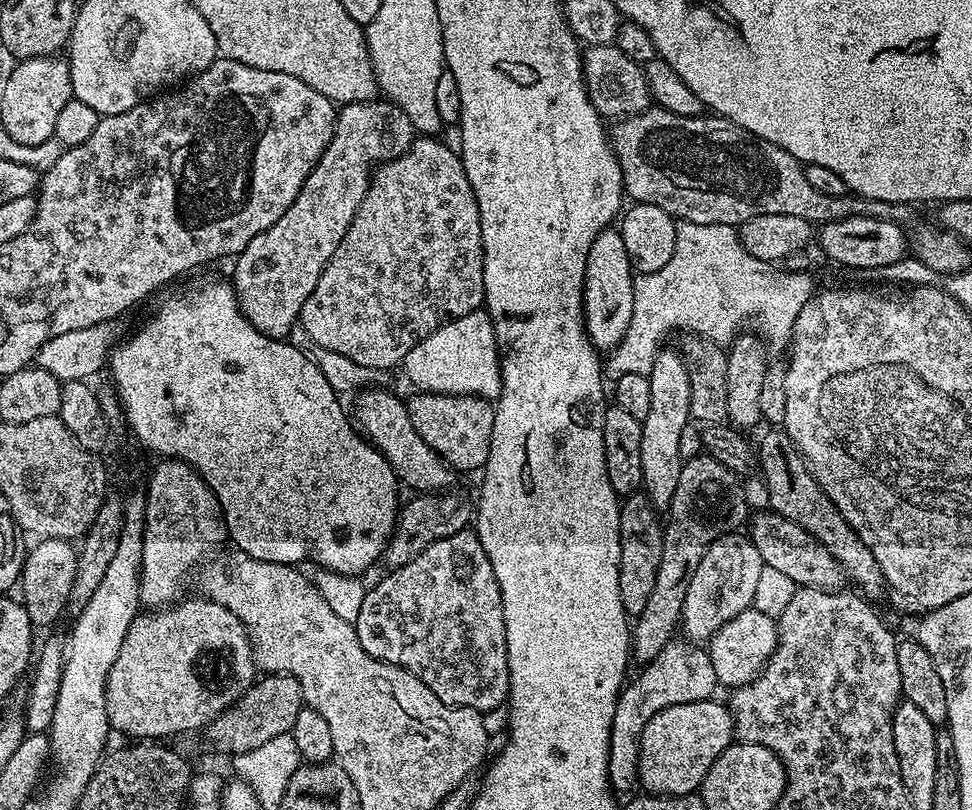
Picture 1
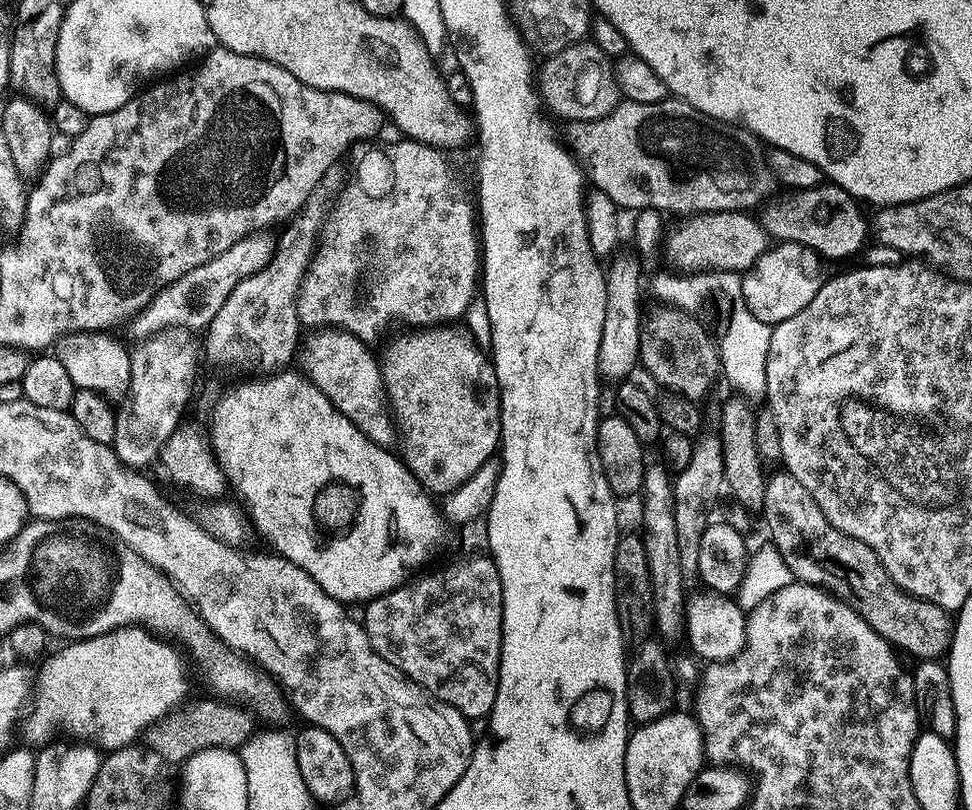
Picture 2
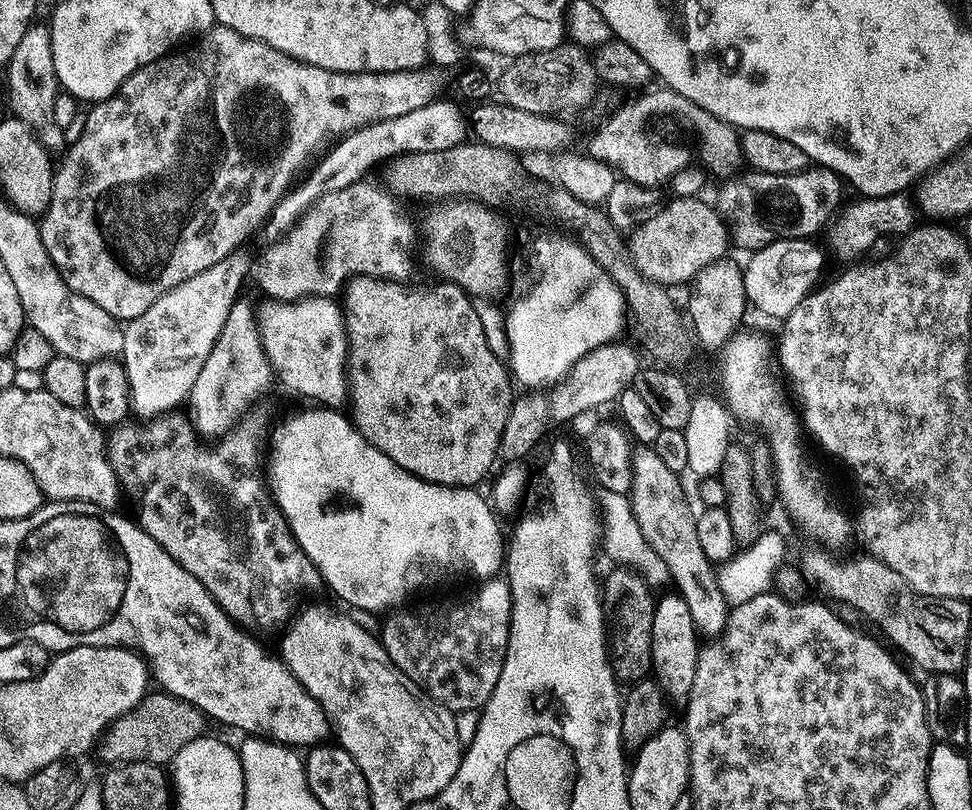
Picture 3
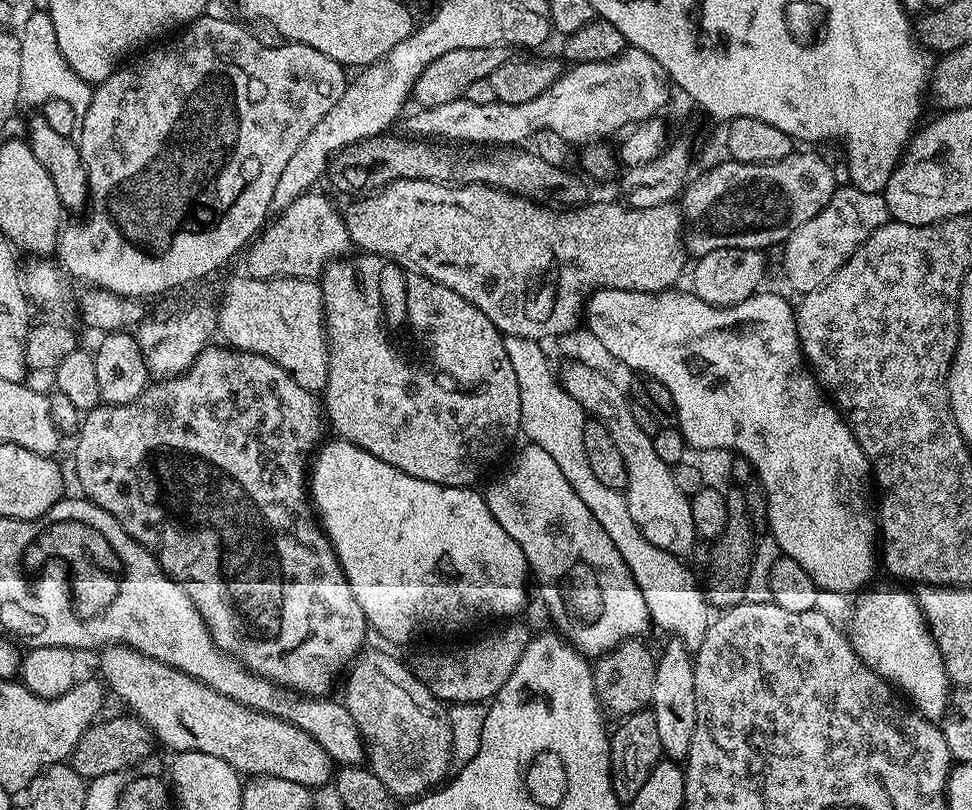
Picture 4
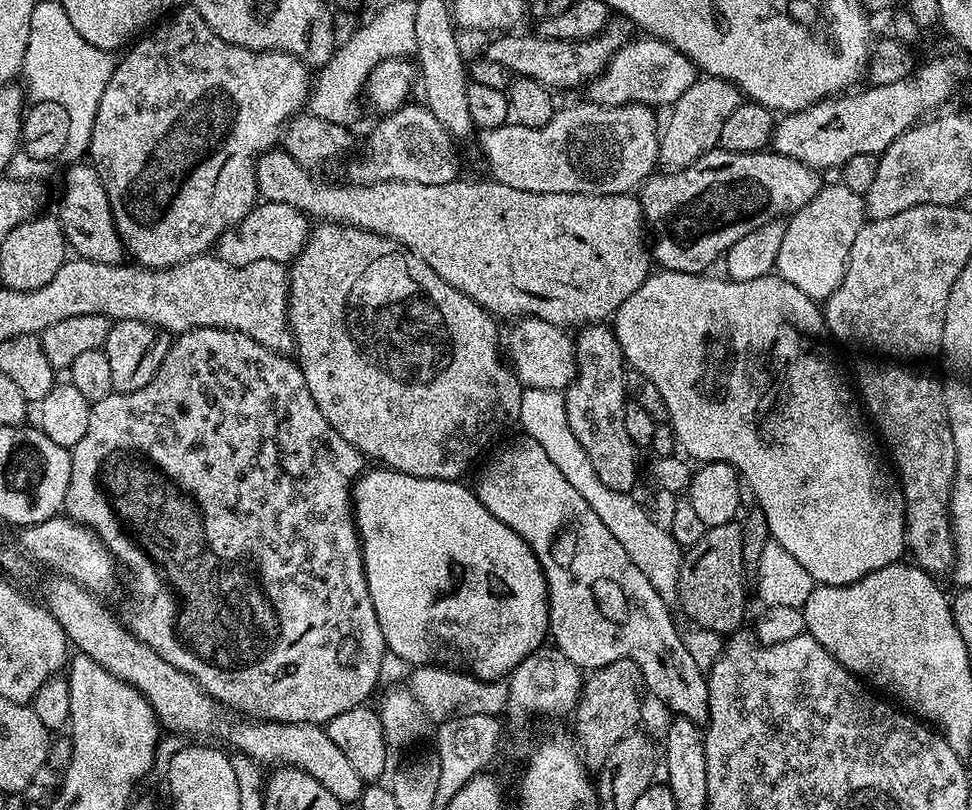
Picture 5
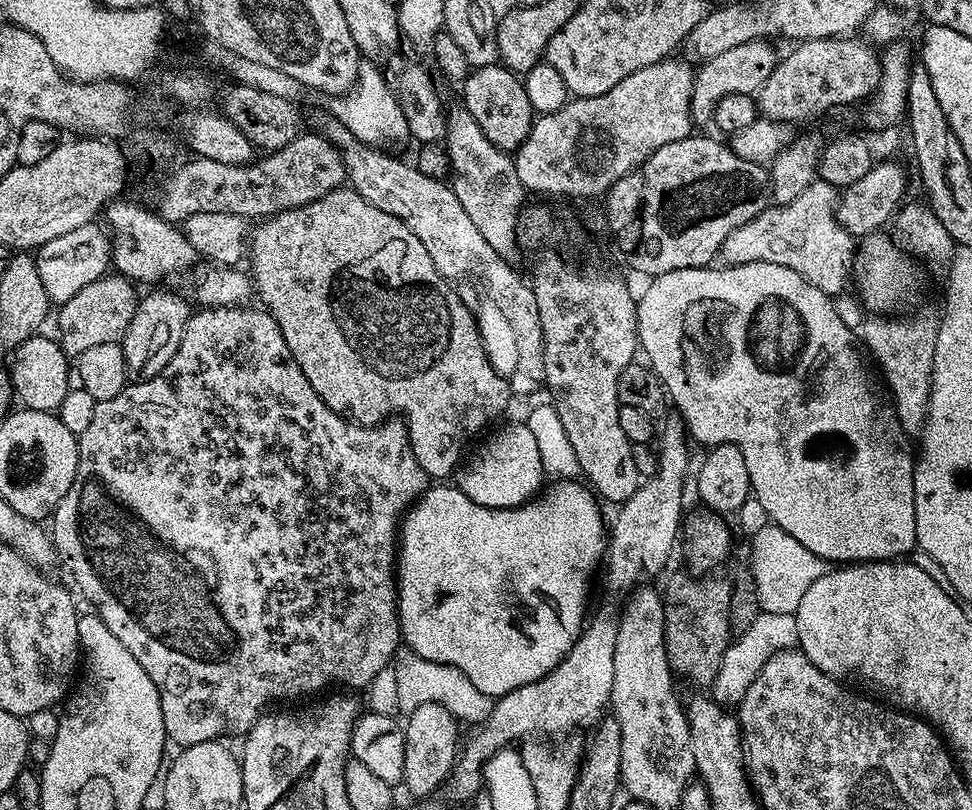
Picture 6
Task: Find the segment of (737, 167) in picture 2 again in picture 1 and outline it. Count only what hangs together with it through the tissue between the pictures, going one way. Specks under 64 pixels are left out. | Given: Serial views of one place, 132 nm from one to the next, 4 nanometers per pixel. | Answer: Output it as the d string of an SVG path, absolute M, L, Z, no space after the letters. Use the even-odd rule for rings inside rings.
M649 106L645 112L640 112L637 116L623 117L617 124L620 125L618 125L616 129L611 129L610 143L614 150L614 154L620 160L620 169L622 170L624 191L627 199L630 198L629 201L637 204L658 206L658 208L664 210L666 214L675 217L677 221L685 224L731 224L733 226L739 226L746 223L750 218L758 218L758 214L794 214L794 218L806 218L814 226L823 226L835 220L850 218L851 216L869 216L870 218L889 220L890 222L904 226L907 225L907 220L912 216L913 209L907 204L865 200L863 196L857 196L855 194L839 196L838 198L830 198L830 194L821 194L816 187L810 186L810 182L806 179L806 174L804 173L804 165L801 164L799 160L794 159L786 150L774 146L768 140L758 138L752 132L747 132L742 126L738 126L734 122L724 119L722 116L715 114L683 116L682 114L674 114L665 108Z

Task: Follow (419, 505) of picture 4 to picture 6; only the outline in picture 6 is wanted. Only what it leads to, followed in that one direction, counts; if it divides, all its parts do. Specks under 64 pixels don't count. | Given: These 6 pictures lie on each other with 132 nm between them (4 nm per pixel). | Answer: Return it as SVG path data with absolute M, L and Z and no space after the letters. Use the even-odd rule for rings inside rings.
M560 478L543 489L535 498L528 501L527 504L519 504L516 508L487 508L486 506L478 506L470 498L466 498L466 494L462 494L455 486L448 482L440 482L435 486L429 486L424 489L424 495L415 501L407 509L406 515L403 517L402 523L398 528L398 611L400 614L400 635L403 643L407 645L411 651L417 652L419 656L427 660L438 662L439 664L449 664L458 670L462 670L462 674L466 674L466 678L470 678L470 682L474 682L474 686L478 686L478 690L482 690L482 694L499 698L505 696L510 690L518 690L518 686L526 686L530 682L534 682L538 678L546 675L553 670L571 646L580 637L580 633L586 624L586 615L584 616L584 599L588 596L588 575L596 568L596 563L603 561L606 556L606 516L600 513L601 505L598 503L597 497L594 495L591 487L585 486L576 478Z

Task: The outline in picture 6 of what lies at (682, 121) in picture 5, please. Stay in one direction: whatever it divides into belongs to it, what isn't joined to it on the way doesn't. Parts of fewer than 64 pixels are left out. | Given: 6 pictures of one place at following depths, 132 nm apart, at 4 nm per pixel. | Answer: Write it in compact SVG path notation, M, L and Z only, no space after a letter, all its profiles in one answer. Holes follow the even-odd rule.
M767 39L742 42L740 46L731 47L717 57L703 61L695 73L692 82L692 97L690 98L690 110L693 121L697 125L704 124L713 119L716 114L718 102L726 94L746 94L752 96L759 93L760 88L770 78L778 59L778 53L770 46Z

